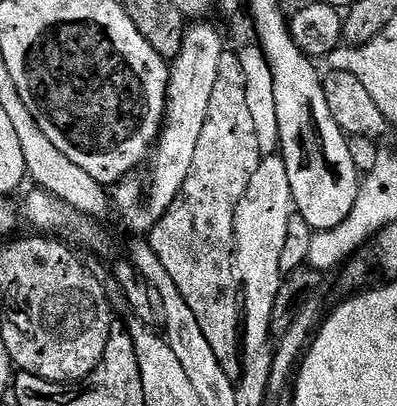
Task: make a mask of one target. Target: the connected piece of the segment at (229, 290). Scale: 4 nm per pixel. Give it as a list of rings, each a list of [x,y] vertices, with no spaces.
[[[226,52],[222,64],[218,66],[218,84],[214,86],[214,96],[210,96],[210,112],[194,152],[192,171],[176,203],[164,214],[160,223],[150,231],[152,251],[162,260],[162,264],[178,284],[190,312],[198,316],[202,333],[214,348],[222,372],[232,379],[239,379],[242,371],[242,290],[238,285],[236,257],[236,209],[246,196],[246,188],[254,172],[258,172],[262,161],[262,147],[258,140],[258,128],[254,128],[254,116],[250,116],[250,104],[246,104],[246,76],[242,72],[239,53]]]

